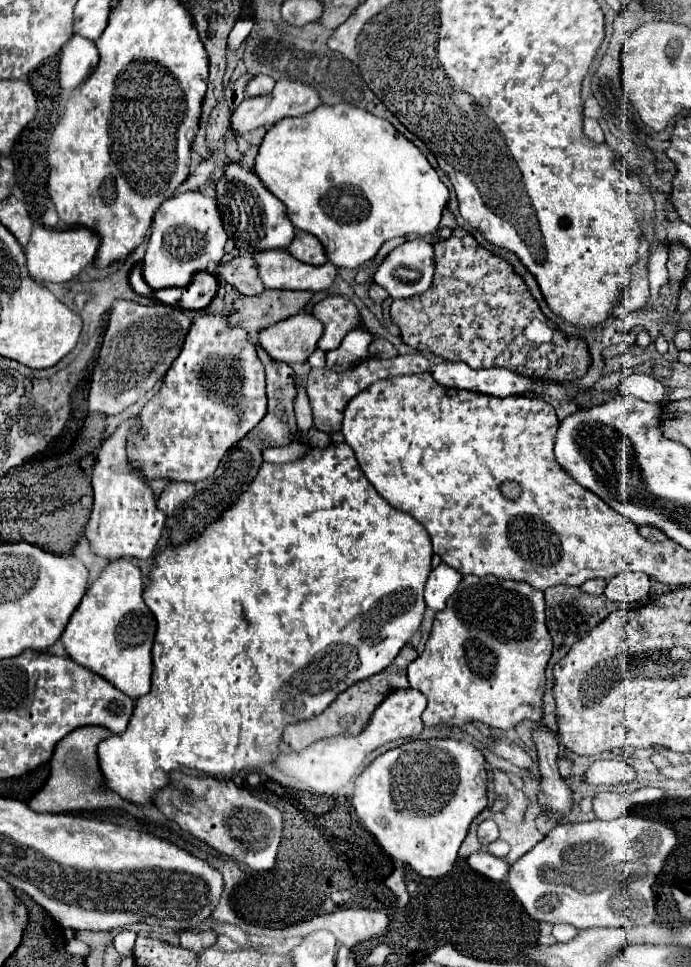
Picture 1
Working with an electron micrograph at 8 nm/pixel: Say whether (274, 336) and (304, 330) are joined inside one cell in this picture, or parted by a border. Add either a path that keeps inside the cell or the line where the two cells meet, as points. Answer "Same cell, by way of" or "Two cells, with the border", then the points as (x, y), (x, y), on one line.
Same cell, by way of (291, 327)

